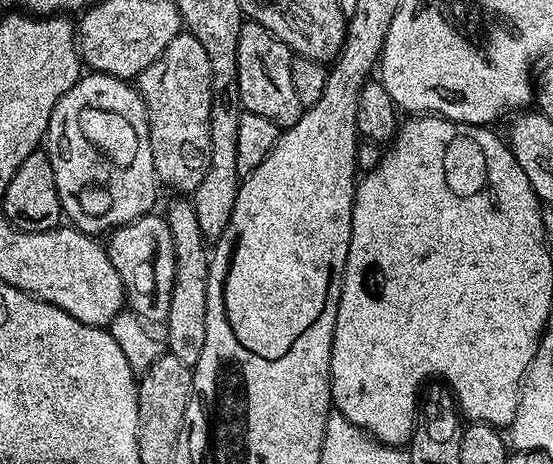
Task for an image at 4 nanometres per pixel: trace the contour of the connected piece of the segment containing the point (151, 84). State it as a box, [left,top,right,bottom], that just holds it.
[138,32,212,192]

